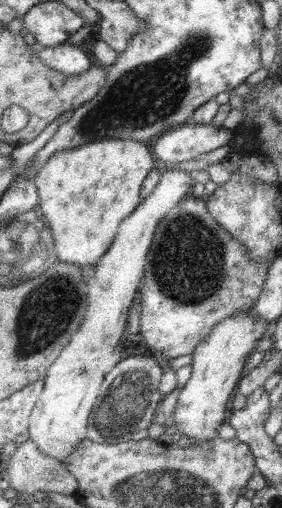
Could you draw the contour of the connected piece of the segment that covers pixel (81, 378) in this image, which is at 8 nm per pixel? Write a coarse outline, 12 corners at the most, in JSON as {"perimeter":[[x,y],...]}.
{"perimeter":[[167,170],[87,279],[83,321],[28,420],[63,461],[117,362],[157,224],[195,182]]}

